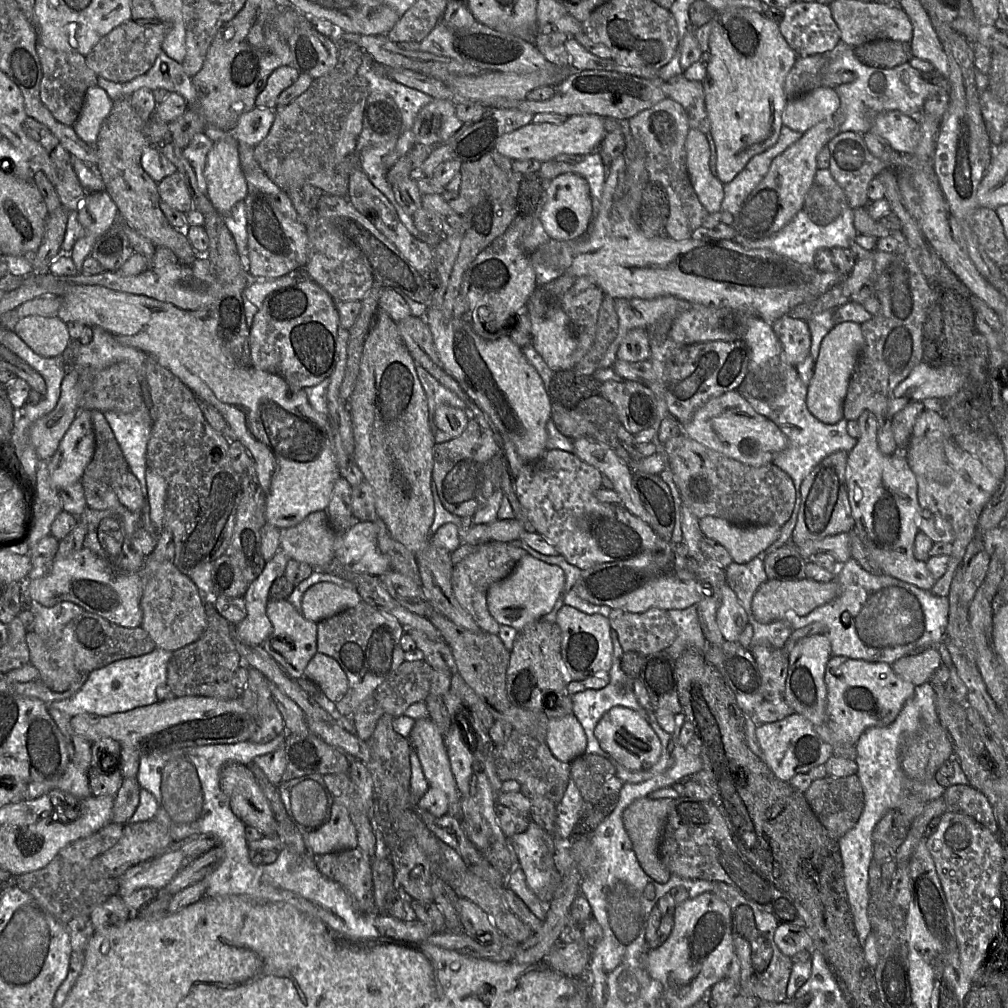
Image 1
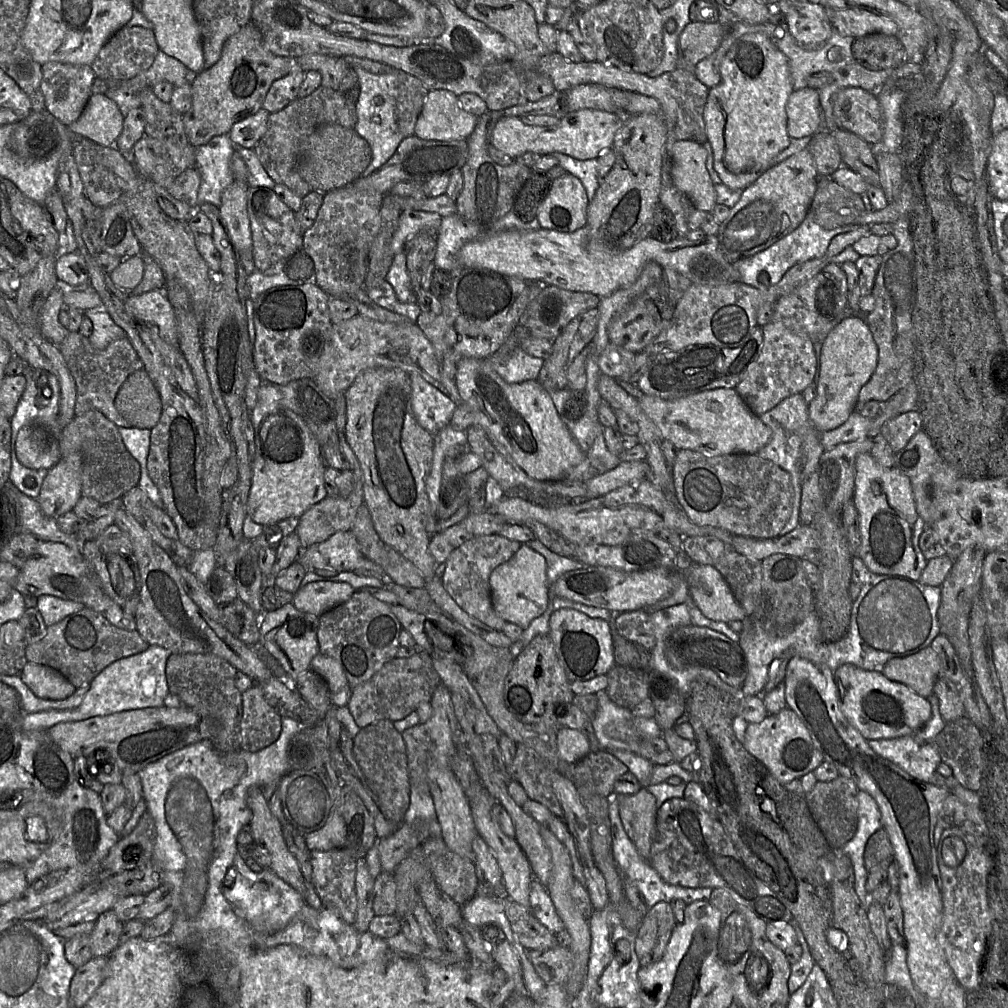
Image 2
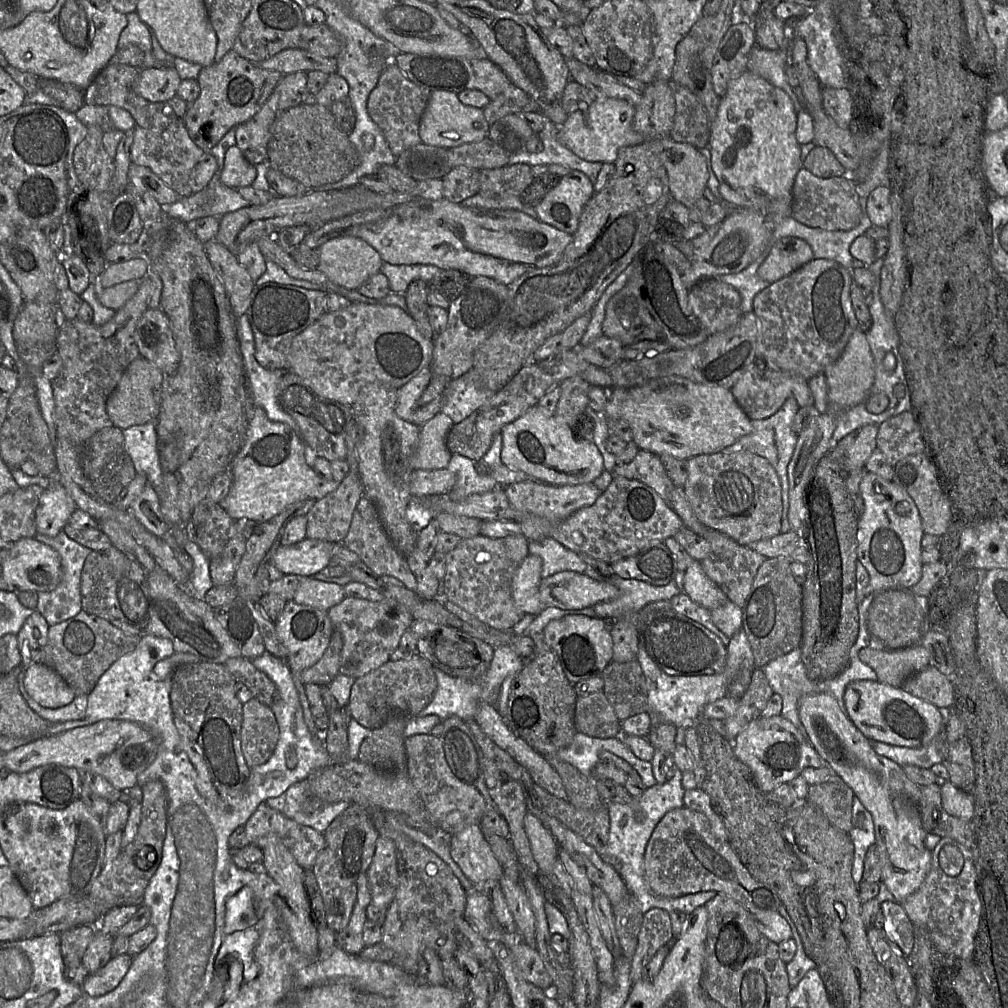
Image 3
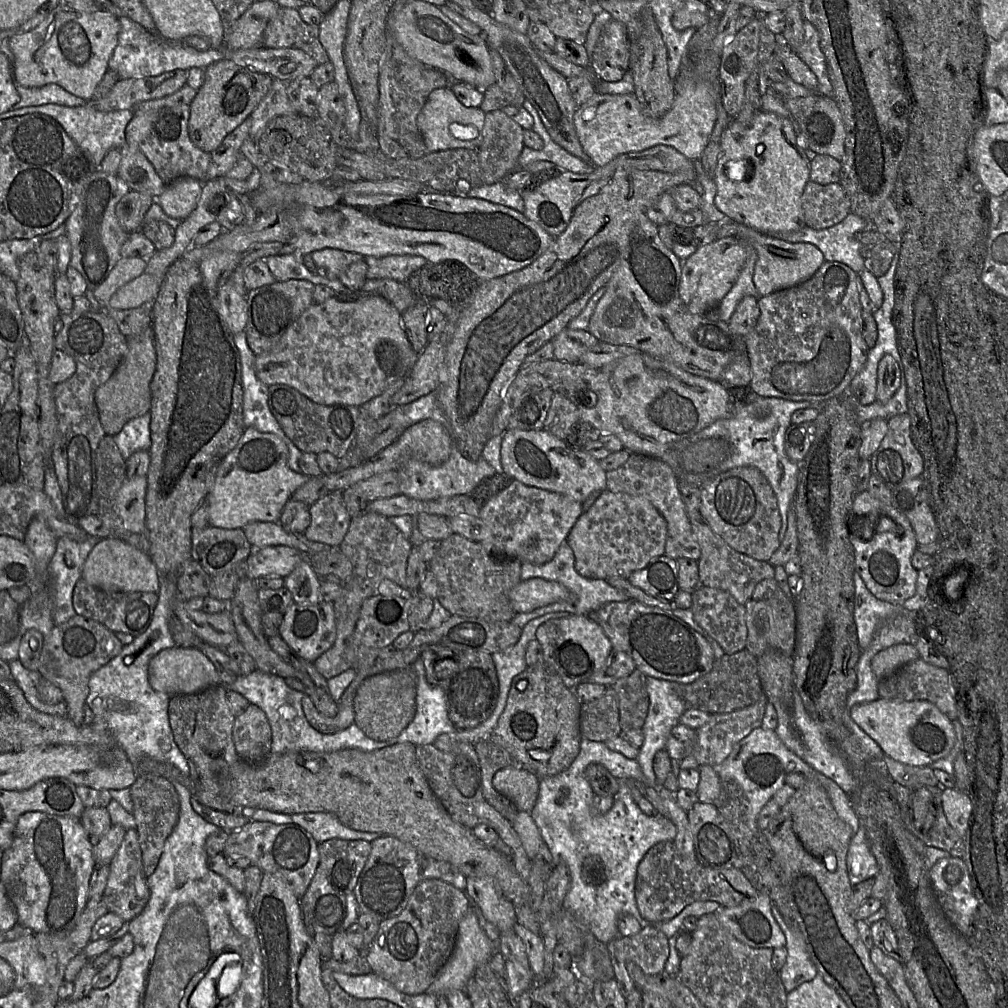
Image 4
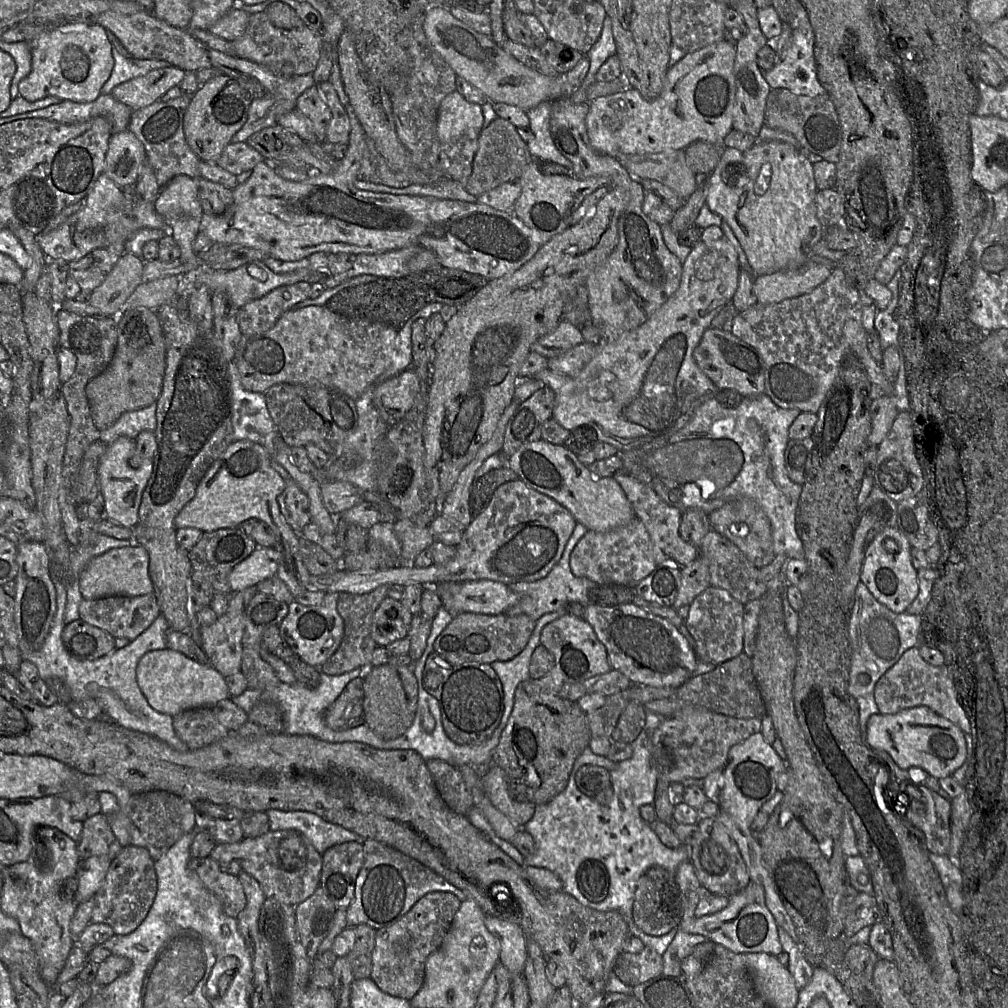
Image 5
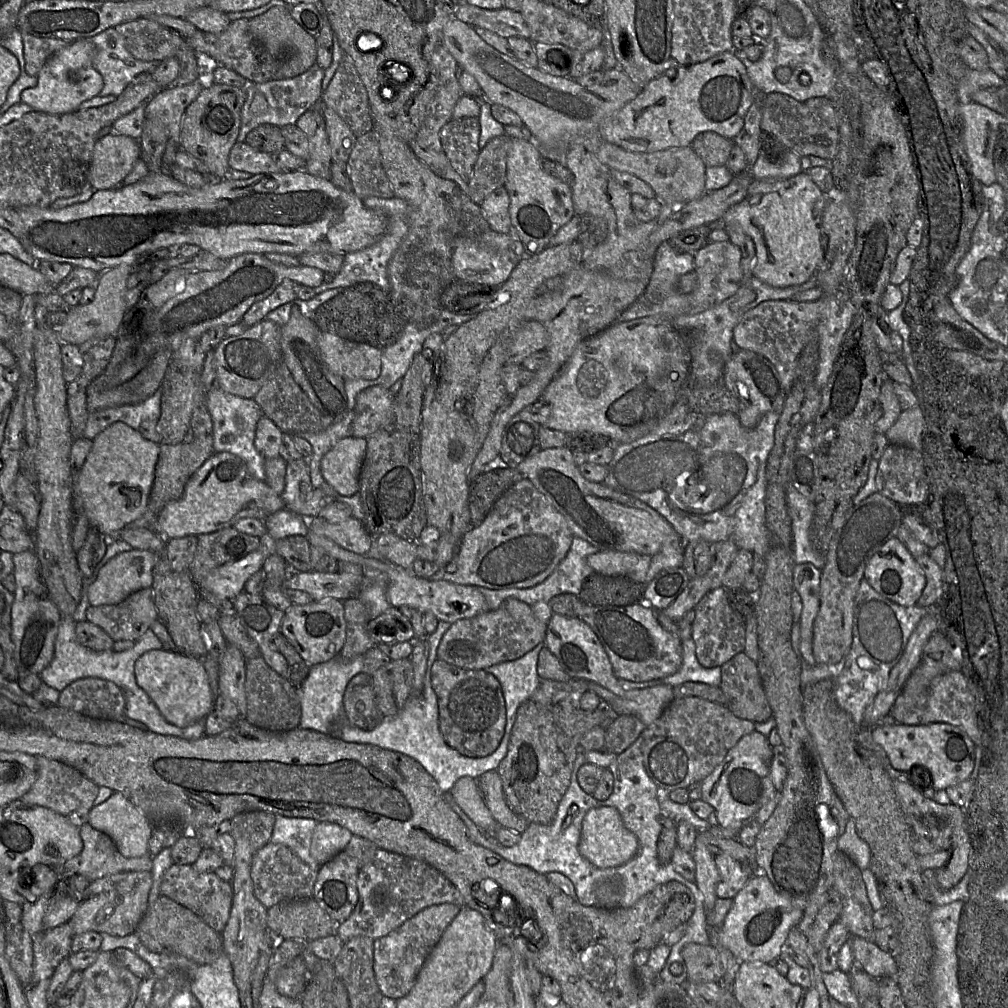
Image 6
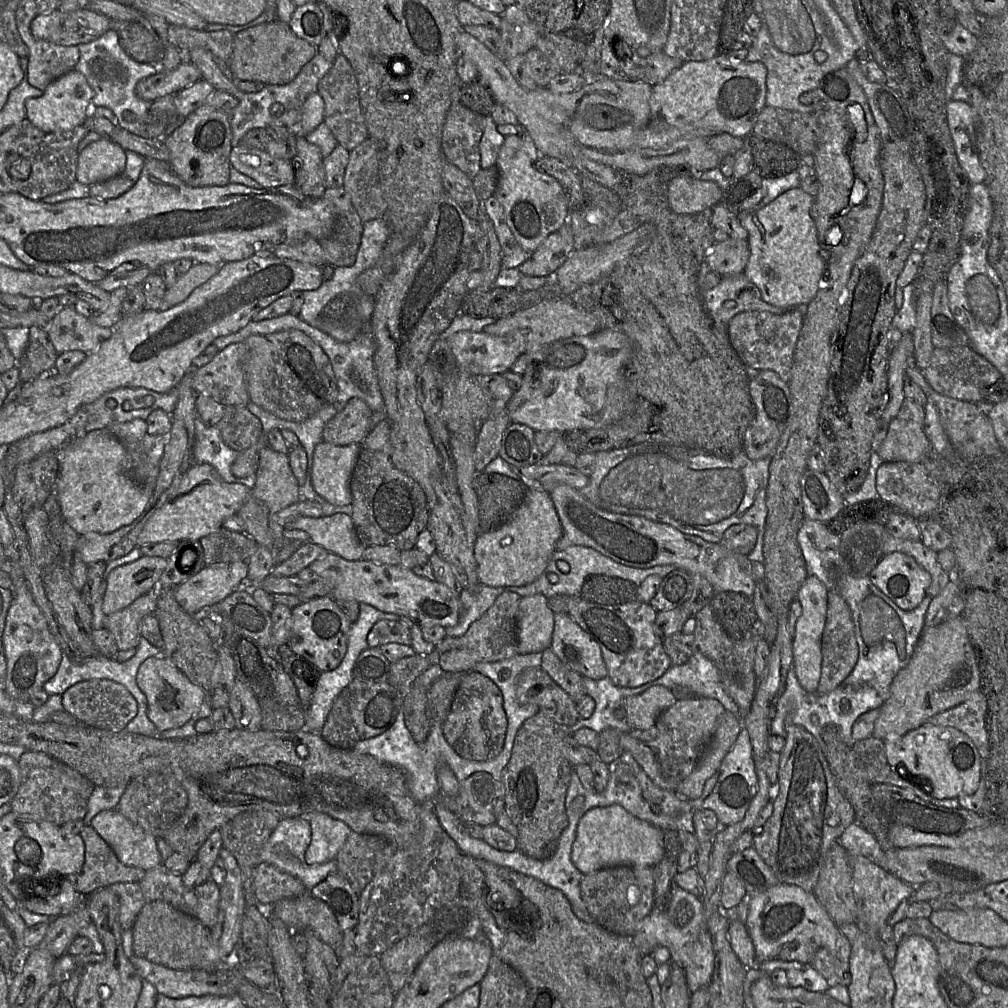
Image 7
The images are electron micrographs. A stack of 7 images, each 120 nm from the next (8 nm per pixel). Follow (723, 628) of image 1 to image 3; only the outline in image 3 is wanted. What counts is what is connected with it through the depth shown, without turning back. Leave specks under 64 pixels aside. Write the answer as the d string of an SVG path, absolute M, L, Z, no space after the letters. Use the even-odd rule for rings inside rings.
M693 561L686 570L683 590L692 601L709 611L730 601L725 593L707 577L699 561Z

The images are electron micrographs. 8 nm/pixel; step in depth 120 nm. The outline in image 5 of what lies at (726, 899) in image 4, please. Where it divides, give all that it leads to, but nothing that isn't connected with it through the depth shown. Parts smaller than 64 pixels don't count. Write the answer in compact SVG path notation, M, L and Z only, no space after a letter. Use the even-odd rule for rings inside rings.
M690 859L682 862L676 871L661 866L650 867L639 879L633 905L633 918L636 925L650 935L660 936L679 926L684 909L687 906L686 893L696 891L700 898L710 895L696 876Z

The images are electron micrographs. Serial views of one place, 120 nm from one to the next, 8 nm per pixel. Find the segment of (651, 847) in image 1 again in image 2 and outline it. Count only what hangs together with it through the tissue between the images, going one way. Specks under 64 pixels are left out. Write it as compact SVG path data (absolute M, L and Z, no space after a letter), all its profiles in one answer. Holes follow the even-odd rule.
M646 788L636 794L612 794L618 797L620 817L626 833L639 855L650 862L658 812L656 798Z

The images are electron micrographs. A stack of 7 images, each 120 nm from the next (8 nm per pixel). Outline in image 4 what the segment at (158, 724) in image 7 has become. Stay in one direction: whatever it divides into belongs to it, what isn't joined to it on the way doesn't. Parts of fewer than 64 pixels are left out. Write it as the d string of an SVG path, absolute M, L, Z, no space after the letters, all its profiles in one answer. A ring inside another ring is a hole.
M183 647L164 649L152 657L148 665L148 681L153 690L169 696L194 694L222 684L216 668L199 649Z

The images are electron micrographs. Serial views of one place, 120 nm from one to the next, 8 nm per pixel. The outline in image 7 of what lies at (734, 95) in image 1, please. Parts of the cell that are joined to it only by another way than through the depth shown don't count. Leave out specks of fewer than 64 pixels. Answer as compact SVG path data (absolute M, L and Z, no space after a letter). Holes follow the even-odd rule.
M796 187L782 193L760 209L737 213L738 220L748 232L750 247L744 274L758 287L763 301L785 310L804 308L817 294L826 273L826 261L820 254L816 226L811 216L813 202L813 196Z

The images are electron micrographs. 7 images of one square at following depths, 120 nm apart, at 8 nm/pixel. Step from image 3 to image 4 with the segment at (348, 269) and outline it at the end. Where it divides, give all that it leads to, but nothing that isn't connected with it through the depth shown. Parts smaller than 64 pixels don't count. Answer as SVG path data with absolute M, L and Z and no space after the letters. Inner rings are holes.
M324 248L311 253L317 273L329 280L338 280L340 272L348 265L365 260L365 257L354 252L334 248Z

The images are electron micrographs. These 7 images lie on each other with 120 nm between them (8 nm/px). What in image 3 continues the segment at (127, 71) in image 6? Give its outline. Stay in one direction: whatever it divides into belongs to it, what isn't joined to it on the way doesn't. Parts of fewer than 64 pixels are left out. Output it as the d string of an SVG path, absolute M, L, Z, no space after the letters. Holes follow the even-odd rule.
M132 12L127 15L128 23L120 34L118 41L118 49L123 49L129 46L137 46L144 52L143 68L150 68L156 66L171 66L171 65L159 65L155 58L152 56L152 42L148 26L141 21L137 12Z

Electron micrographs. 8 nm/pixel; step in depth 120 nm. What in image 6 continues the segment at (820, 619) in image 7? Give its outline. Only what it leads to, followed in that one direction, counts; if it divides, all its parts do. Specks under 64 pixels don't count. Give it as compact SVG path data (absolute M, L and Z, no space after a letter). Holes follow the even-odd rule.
M810 563L796 564L793 570L794 589L802 600L800 617L800 645L801 662L808 666L815 666L813 656L813 624L820 607L820 580L822 570Z

